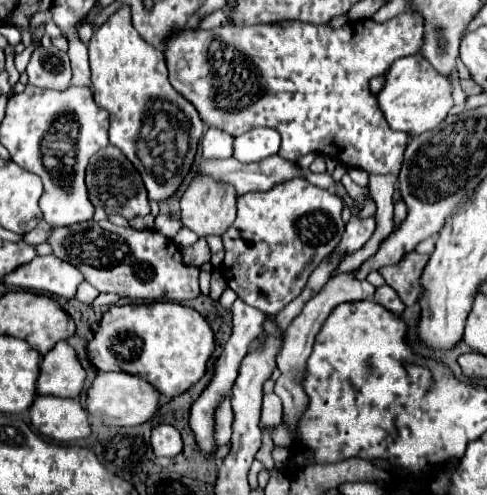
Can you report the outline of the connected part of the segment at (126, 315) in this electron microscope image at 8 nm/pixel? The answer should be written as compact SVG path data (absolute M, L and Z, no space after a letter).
M151 301L109 307L101 329L95 331L85 349L89 363L97 371L137 375L171 399L193 387L205 375L215 343L209 323L195 309L169 301Z

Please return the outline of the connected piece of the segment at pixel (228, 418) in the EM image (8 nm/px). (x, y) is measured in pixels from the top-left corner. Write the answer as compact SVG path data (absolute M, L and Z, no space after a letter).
M223 401L217 409L217 429L215 429L215 441L217 445L225 445L231 441L231 433L233 433L233 409L229 401Z

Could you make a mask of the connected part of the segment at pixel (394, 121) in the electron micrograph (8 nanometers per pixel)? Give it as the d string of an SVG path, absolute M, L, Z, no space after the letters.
M419 53L395 61L395 65L387 71L385 87L379 91L377 99L385 119L389 121L389 127L397 131L409 131L413 137L435 129L453 107L449 79L441 77L441 73L437 73Z

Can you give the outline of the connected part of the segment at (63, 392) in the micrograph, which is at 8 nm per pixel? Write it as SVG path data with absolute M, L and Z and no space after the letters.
M57 343L39 363L37 393L77 399L85 383L85 371L79 365L75 351L65 343Z

